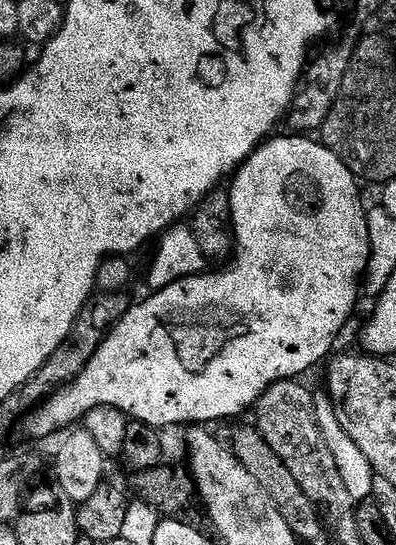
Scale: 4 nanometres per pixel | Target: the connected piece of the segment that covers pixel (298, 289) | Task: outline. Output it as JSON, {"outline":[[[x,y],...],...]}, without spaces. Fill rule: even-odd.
{"outline":[[[275,134],[264,140],[255,149],[254,154],[239,165],[230,181],[232,184],[231,188],[229,187],[229,195],[231,197],[231,220],[235,223],[235,251],[230,263],[223,266],[228,266],[228,268],[223,268],[220,272],[208,270],[202,276],[190,276],[184,280],[178,280],[173,282],[173,286],[155,290],[148,300],[143,300],[140,304],[132,303],[127,313],[119,319],[119,323],[107,333],[97,354],[89,358],[89,366],[85,366],[85,370],[81,370],[81,374],[77,374],[75,380],[70,380],[64,388],[58,388],[42,404],[26,413],[27,432],[33,439],[39,440],[42,436],[53,435],[54,432],[62,433],[78,425],[83,417],[89,414],[89,410],[95,410],[97,406],[115,408],[131,420],[139,420],[150,428],[160,430],[171,428],[174,424],[211,426],[214,420],[231,420],[234,416],[241,415],[246,408],[247,411],[254,409],[259,399],[265,394],[265,390],[269,390],[269,386],[282,380],[303,378],[310,368],[317,367],[319,363],[322,365],[336,351],[334,350],[335,339],[342,334],[343,327],[350,322],[351,315],[355,312],[355,303],[359,300],[359,288],[361,292],[367,263],[371,257],[368,209],[363,208],[363,200],[359,197],[360,181],[349,170],[349,166],[345,166],[345,162],[341,162],[341,158],[337,158],[337,154],[333,154],[333,150],[329,150],[326,144],[307,134],[279,135]]]}

